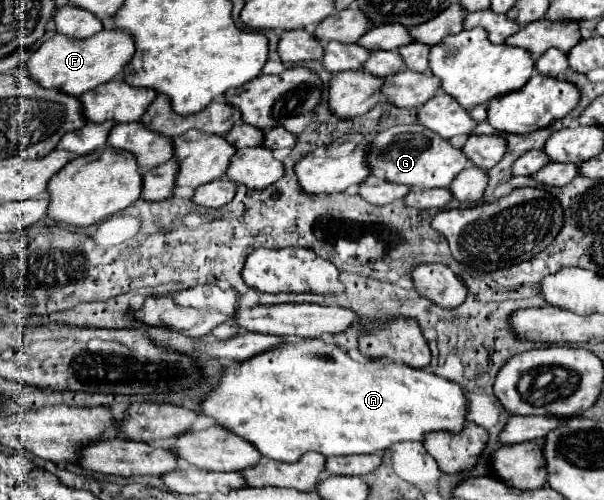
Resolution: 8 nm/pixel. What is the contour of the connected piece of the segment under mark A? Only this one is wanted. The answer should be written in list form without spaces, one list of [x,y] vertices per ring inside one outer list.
[[[288,338],[282,346],[242,362],[240,370],[222,370],[222,386],[210,390],[204,398],[202,414],[252,442],[266,458],[298,462],[306,452],[320,452],[324,456],[376,454],[386,452],[398,442],[422,442],[428,432],[460,434],[468,414],[468,398],[460,384],[428,370],[386,359],[370,359],[360,364],[338,346],[324,344],[322,340]]]

